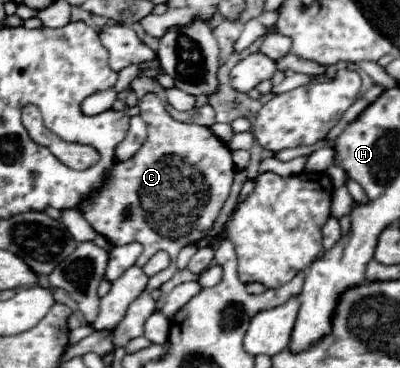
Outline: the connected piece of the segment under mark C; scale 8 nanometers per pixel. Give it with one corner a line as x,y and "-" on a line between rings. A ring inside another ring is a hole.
148,93
144,99
140,99
138,103
140,107
140,117
146,121
148,125
148,139
142,145
142,149
128,161
124,163
116,163
104,183
100,187
96,187
92,191
92,195
80,203
80,211
86,217
86,221
92,225
92,229
96,233
100,233
102,237
106,237
110,243
120,243
120,241
138,241
144,245
144,253
138,257
136,265
146,265
148,259
156,253
156,251
166,251
172,259
170,267
160,271
158,275
150,277
148,281
148,289
132,301
132,305
128,307
124,319
114,327
114,345
126,345
128,341
136,339
142,335
144,331
144,321
150,317
150,313
156,309
156,303
152,299
152,291
158,289
162,283
166,283
168,279
172,279
172,275
176,273
176,257
180,253
180,249
188,243
196,243
200,241
208,229
212,227
212,223
216,221
224,201
230,195
230,187
234,181
234,173
236,173
236,165
232,161
232,153
228,149
228,145
224,141
218,141
218,137
202,125
196,123
182,123
176,121
160,103
160,99
154,93
-
126,207
132,207
134,211
134,219
122,219
122,211

